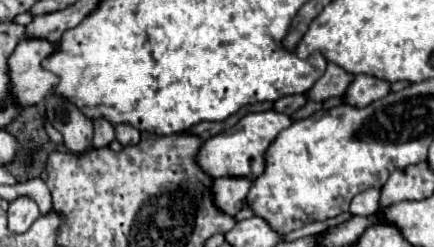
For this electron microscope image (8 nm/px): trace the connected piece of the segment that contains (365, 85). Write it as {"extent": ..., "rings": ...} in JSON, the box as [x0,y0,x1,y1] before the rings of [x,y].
{"extent":[344,75,388,107],"rings":[[[356,75],[356,81],[352,81],[352,85],[348,85],[348,93],[344,93],[344,103],[352,107],[364,107],[376,99],[382,99],[388,91],[388,81],[370,75]]]}

